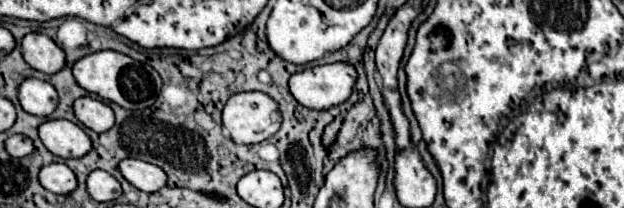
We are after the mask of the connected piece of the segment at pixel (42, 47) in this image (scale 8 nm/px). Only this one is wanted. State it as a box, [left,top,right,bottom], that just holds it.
[22,32,66,74]

